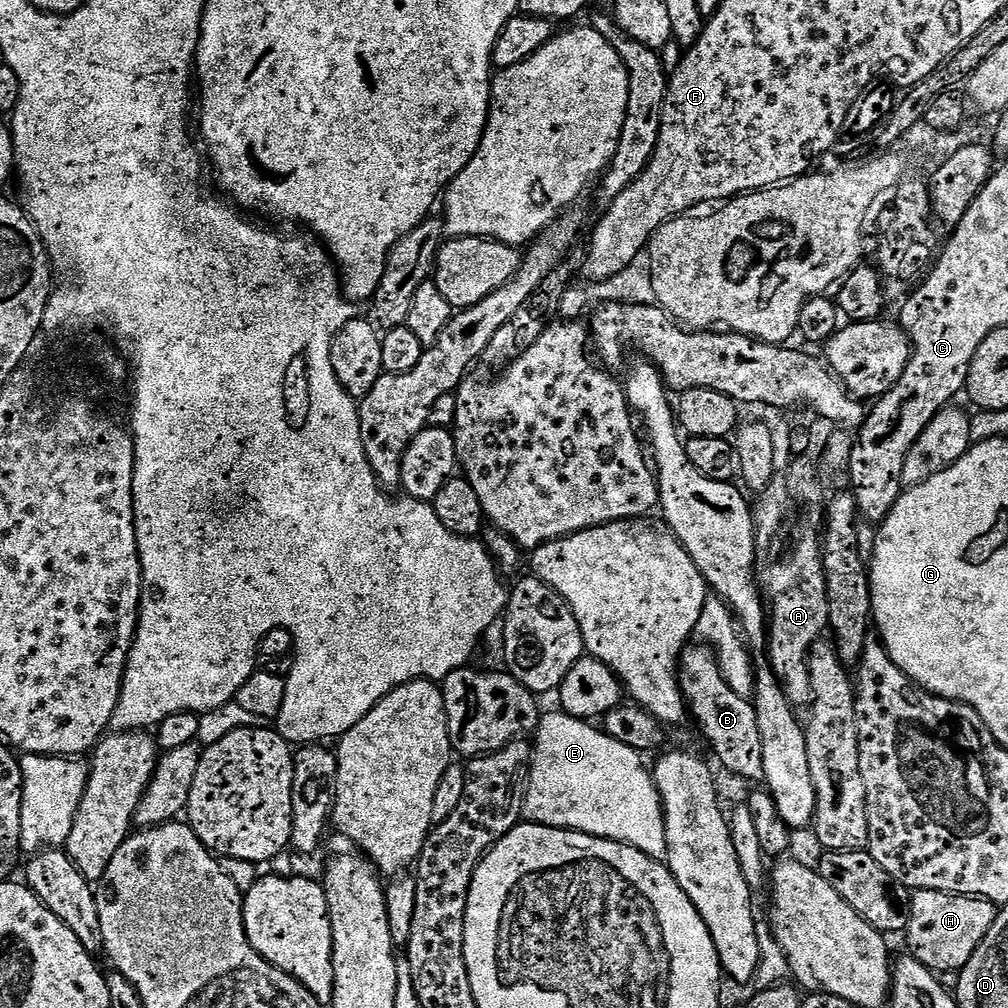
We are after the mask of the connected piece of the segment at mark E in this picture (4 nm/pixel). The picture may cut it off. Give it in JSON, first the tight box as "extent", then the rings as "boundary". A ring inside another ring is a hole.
{"extent":[523,710,668,861],"boundary":[[[563,710],[545,711],[534,733],[532,766],[528,773],[528,793],[524,795],[523,819],[551,828],[568,828],[585,832],[603,840],[616,840],[631,848],[642,850],[650,858],[663,861],[668,854],[664,808],[660,805],[660,791],[653,777],[644,769],[641,753],[630,746],[622,746],[595,723],[569,716]]]}

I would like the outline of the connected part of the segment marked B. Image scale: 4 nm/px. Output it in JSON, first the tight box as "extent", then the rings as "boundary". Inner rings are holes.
{"extent":[678,647,765,781],"boundary":[[[685,647],[678,657],[680,693],[684,696],[687,711],[696,718],[719,762],[728,771],[748,780],[763,781],[765,767],[755,703],[747,696],[740,696],[726,683],[711,647],[692,647]]]}

